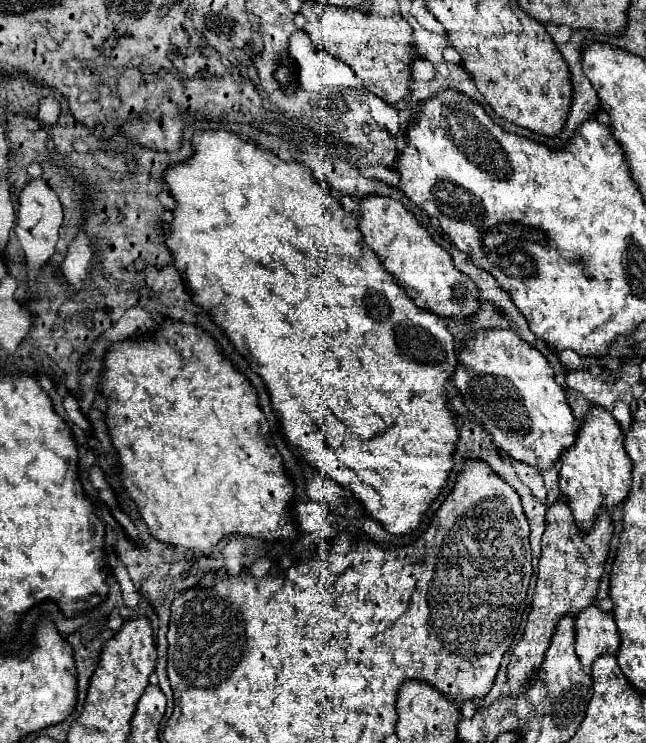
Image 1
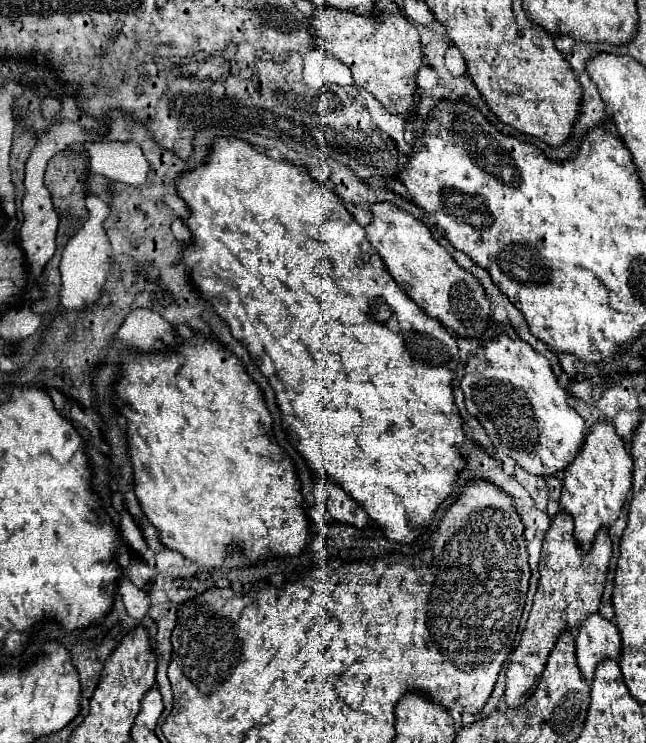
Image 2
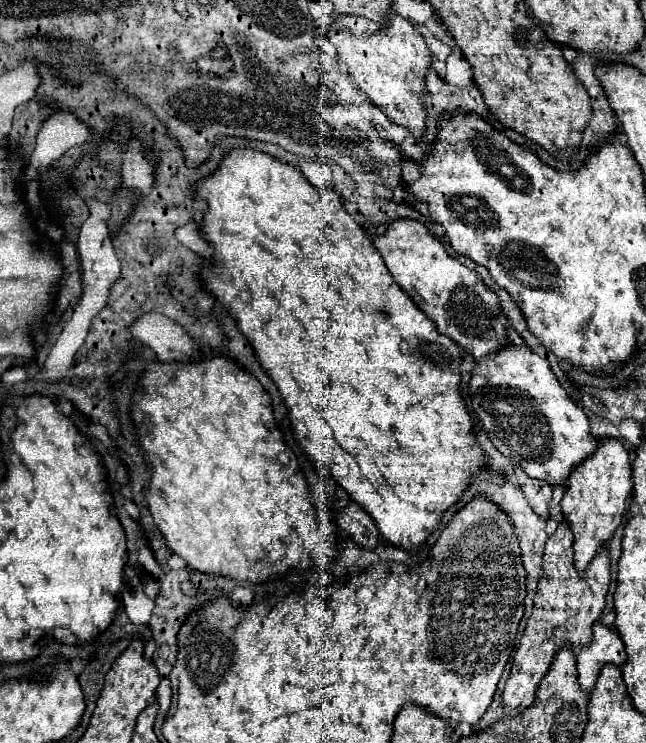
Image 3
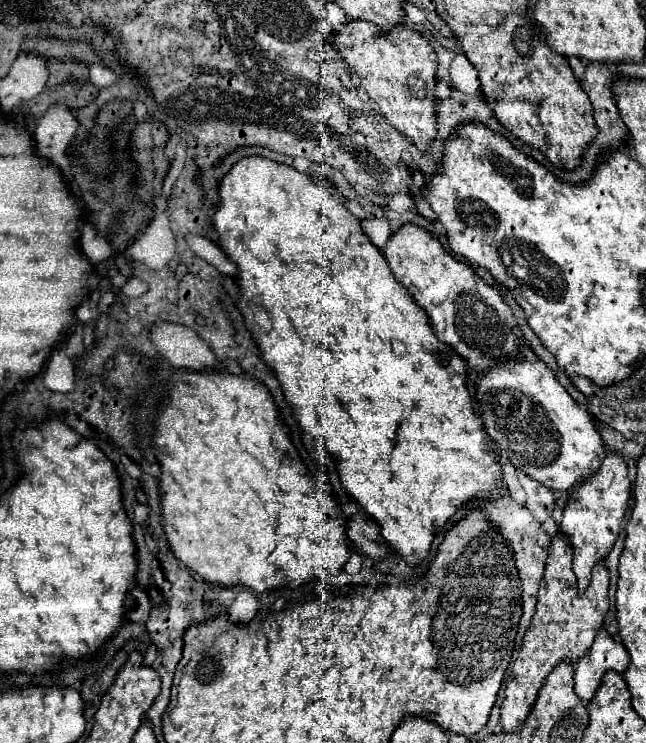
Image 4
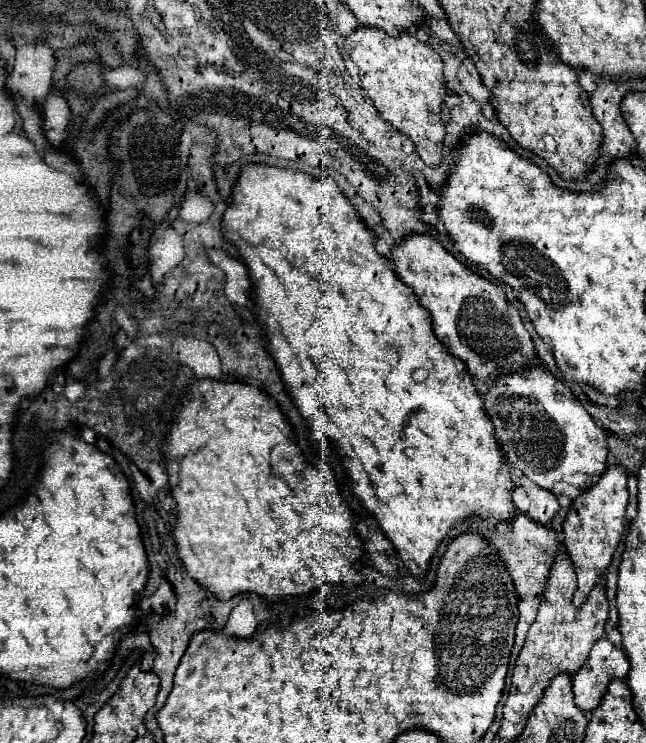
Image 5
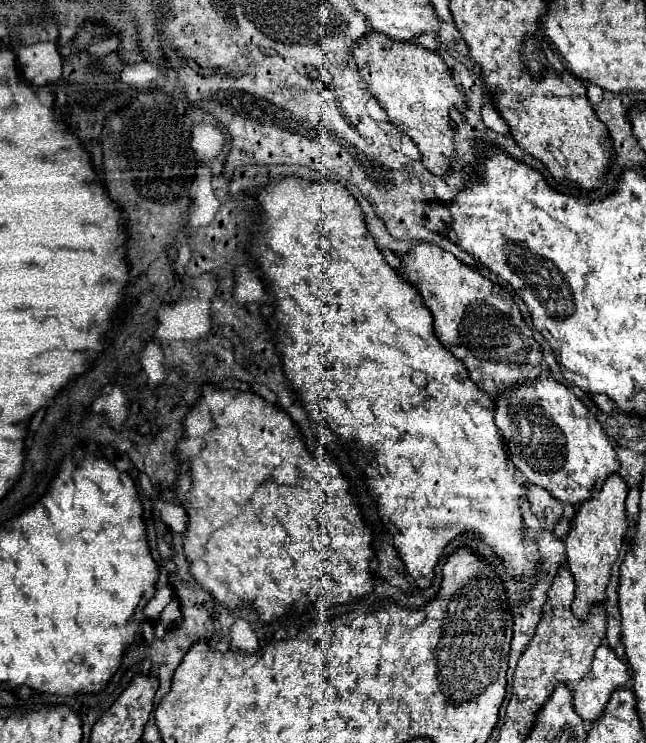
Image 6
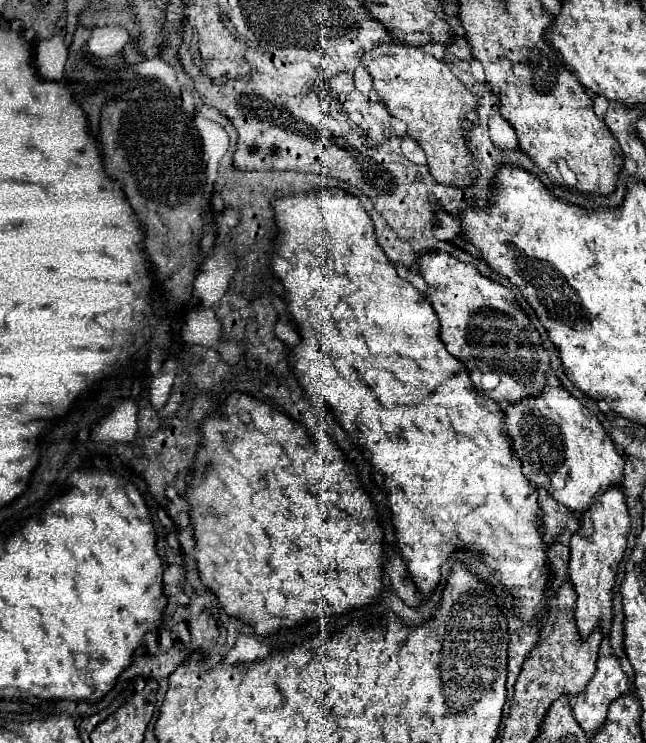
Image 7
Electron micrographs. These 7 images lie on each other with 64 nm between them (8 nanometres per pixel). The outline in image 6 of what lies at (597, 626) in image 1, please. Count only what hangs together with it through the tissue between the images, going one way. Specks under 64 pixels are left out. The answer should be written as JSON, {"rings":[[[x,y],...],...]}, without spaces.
{"rings":[[[600,646],[594,654],[590,674],[586,674],[586,678],[574,688],[574,710],[586,724],[592,724],[604,712],[612,692],[626,686],[628,680],[628,666],[612,648]]]}

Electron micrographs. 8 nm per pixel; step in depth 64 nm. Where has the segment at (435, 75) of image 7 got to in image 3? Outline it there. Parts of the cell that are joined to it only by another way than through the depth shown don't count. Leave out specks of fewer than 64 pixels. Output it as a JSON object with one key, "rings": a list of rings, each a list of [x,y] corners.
{"rings":[[[394,10],[388,16],[390,26],[372,22],[360,16],[336,16],[336,22],[328,26],[325,37],[334,44],[340,42],[338,56],[348,66],[352,80],[360,90],[368,94],[374,106],[378,106],[394,124],[404,126],[414,138],[424,138],[426,130],[426,106],[428,90],[424,84],[426,72],[432,64],[432,52],[428,50],[420,30],[404,20]]]}

